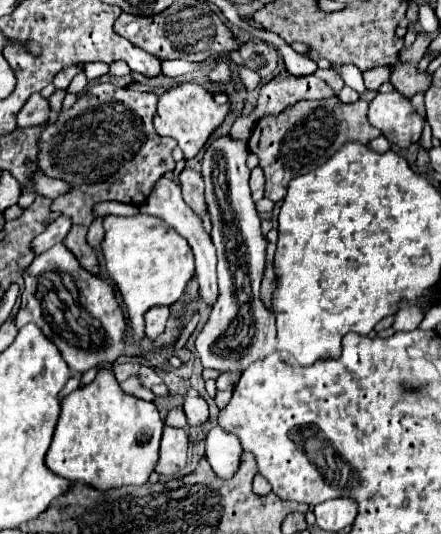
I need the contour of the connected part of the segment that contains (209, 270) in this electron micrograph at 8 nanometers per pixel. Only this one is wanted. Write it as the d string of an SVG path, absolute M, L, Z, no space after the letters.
M167 178L159 180L159 186L155 186L155 190L151 192L151 198L147 198L147 202L139 208L143 214L151 214L157 216L161 220L165 220L169 226L173 226L193 248L195 254L195 268L197 268L197 282L201 286L201 296L203 300L213 306L215 304L215 294L217 294L217 272L215 272L215 264L217 264L217 256L215 256L215 246L211 242L211 236L203 230L201 218L197 218L197 214L183 202L181 198L181 188Z

